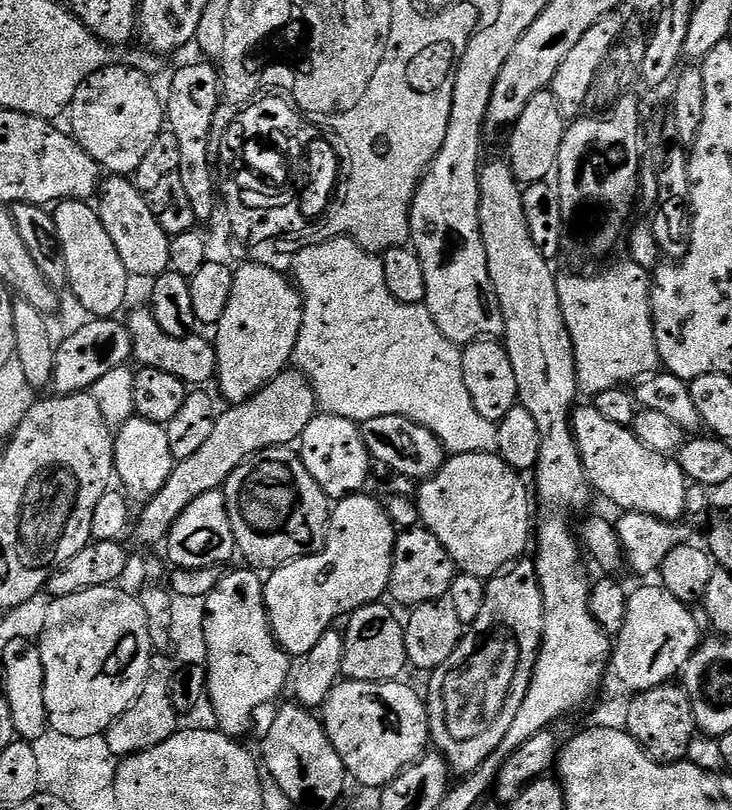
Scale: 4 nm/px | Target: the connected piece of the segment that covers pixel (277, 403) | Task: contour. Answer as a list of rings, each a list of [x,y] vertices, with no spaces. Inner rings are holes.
[[[295,370],[279,372],[266,387],[259,388],[250,399],[240,404],[225,407],[214,422],[214,434],[197,450],[194,455],[179,461],[173,467],[166,486],[158,492],[153,500],[147,501],[140,512],[140,525],[136,536],[144,544],[163,545],[168,539],[168,531],[174,522],[202,494],[223,489],[225,482],[252,456],[257,456],[267,448],[292,446],[310,426],[312,419],[318,415],[316,395],[307,378]]]

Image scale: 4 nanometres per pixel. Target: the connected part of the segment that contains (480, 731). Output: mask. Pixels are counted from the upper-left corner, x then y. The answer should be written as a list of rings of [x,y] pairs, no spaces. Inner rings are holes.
[[[521,558],[487,581],[482,614],[465,631],[458,650],[429,679],[426,703],[430,740],[457,777],[478,770],[506,738],[518,706],[526,698],[543,640],[544,603],[536,561]]]

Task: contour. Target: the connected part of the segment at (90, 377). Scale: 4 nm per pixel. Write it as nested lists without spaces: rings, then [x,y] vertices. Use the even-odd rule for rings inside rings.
[[[91,318],[82,326],[82,330],[57,345],[53,389],[59,395],[87,391],[110,370],[127,365],[133,357],[132,352],[132,336],[128,332],[127,323],[116,318]]]

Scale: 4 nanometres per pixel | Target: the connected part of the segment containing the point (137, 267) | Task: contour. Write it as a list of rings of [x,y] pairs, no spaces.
[[[109,175],[101,183],[96,213],[100,216],[102,226],[106,226],[106,234],[114,241],[114,247],[122,257],[122,266],[126,266],[129,277],[148,276],[155,278],[169,271],[170,237],[162,226],[158,226],[158,218],[146,206],[146,198],[137,190],[135,183],[126,176]]]

